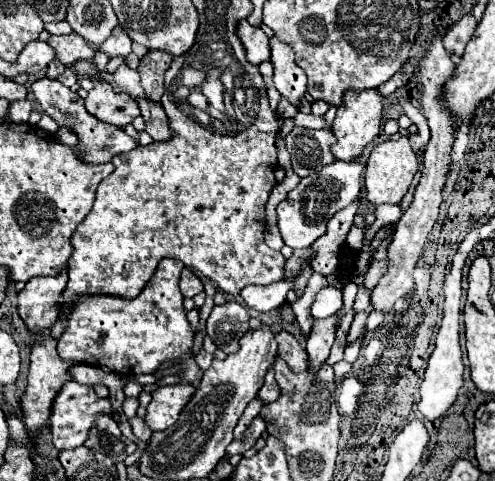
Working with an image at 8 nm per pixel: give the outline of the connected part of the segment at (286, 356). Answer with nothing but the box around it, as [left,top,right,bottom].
[276,331,308,371]

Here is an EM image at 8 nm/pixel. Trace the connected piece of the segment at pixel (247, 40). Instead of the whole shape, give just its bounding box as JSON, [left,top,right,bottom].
[236,19,270,65]

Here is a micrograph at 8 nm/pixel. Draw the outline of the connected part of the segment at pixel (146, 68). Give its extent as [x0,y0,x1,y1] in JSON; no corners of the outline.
[140,51,172,101]

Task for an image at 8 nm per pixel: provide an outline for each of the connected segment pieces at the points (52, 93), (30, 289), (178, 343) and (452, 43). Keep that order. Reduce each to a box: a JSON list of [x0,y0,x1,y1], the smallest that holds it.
[[32,77,136,163],[18,271,68,333],[58,259,202,383],[444,13,478,55]]

